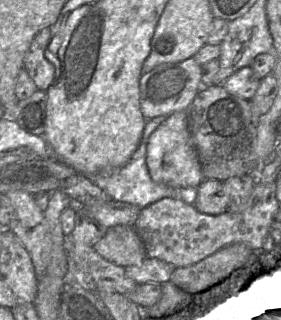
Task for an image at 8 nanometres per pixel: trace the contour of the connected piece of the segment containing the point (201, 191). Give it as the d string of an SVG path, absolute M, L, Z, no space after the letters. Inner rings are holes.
M203 180L197 190L195 202L191 205L198 212L217 216L228 211L229 196L221 181Z

